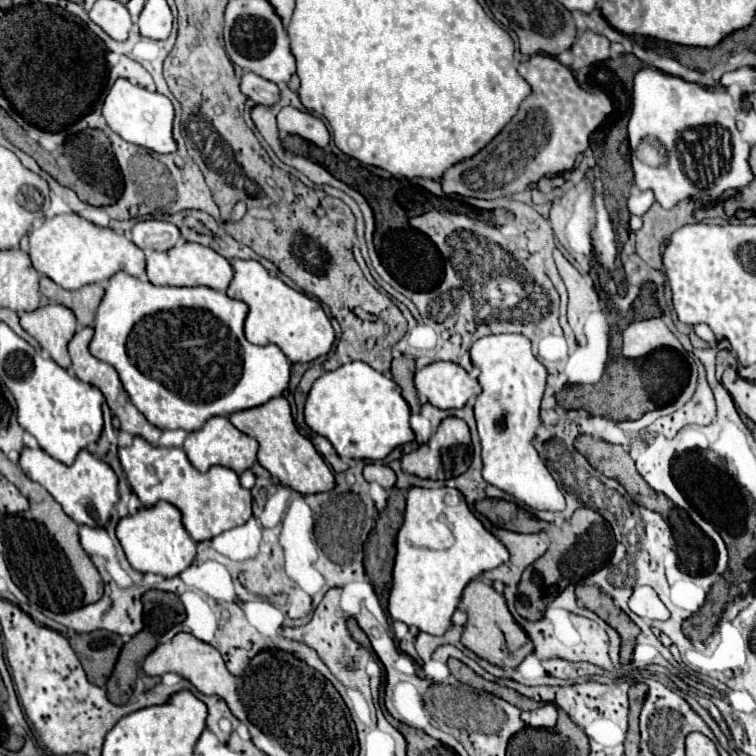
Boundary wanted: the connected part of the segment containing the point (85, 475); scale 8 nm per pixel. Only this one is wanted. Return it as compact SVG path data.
M23 449L19 459L21 469L25 475L45 487L53 499L63 507L63 511L79 525L87 525L91 529L103 529L105 523L111 519L111 511L119 501L119 489L117 489L117 475L113 469L91 455L89 451L81 451L71 467L63 465L61 461L47 455L43 449Z

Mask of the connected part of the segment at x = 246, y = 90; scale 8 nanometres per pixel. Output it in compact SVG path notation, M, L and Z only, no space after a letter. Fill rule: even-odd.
M245 73L241 79L241 91L259 105L275 105L279 101L279 87L255 73Z

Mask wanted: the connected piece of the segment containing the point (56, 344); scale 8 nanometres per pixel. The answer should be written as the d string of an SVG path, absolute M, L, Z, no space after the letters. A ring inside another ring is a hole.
M49 303L31 313L21 313L21 327L33 335L41 349L51 355L51 359L63 369L71 367L71 359L67 353L67 343L75 335L75 315L65 305Z

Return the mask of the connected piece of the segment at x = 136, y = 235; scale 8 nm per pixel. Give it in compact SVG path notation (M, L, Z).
M149 219L149 221L139 221L133 227L133 243L141 249L155 249L155 251L167 251L171 249L177 239L181 237L179 229L169 223L169 221L157 221L157 219Z

